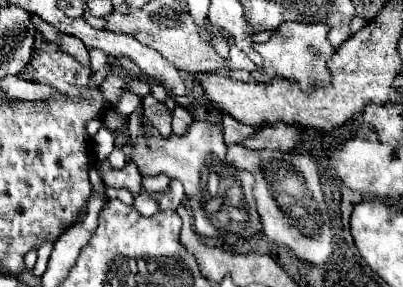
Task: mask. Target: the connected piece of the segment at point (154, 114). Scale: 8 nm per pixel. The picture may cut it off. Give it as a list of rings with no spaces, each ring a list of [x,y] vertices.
[[[146,96],[142,100],[142,106],[144,106],[144,118],[146,118],[146,122],[150,126],[154,126],[162,136],[170,136],[172,134],[172,128],[170,128],[172,112],[162,102],[158,102],[152,96]]]

